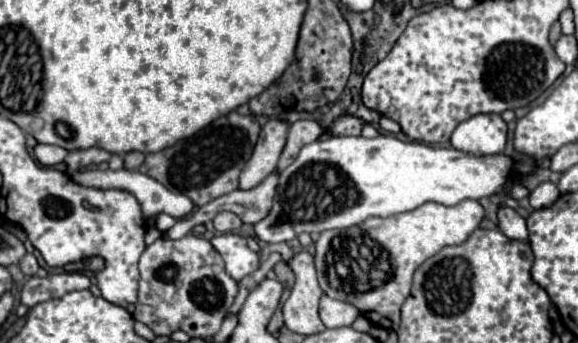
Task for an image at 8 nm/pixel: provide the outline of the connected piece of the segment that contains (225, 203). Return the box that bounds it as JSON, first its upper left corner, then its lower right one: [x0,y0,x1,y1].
[165,173,277,239]

